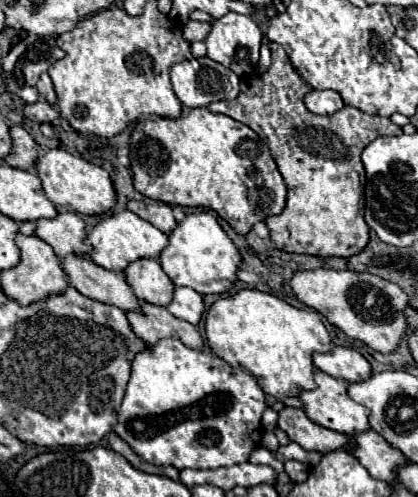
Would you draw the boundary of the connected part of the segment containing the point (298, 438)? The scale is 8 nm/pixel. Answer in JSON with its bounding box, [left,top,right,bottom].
[277,407,349,453]

